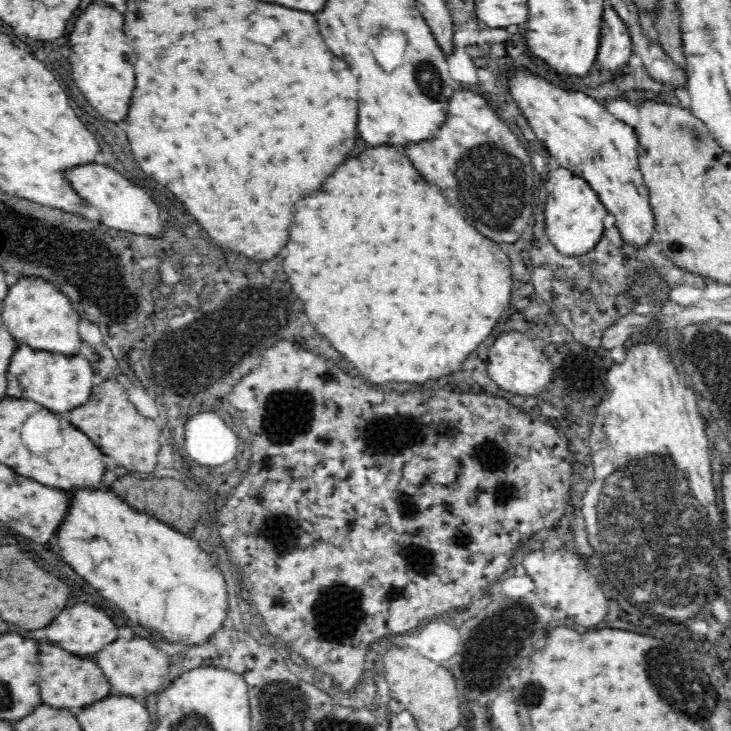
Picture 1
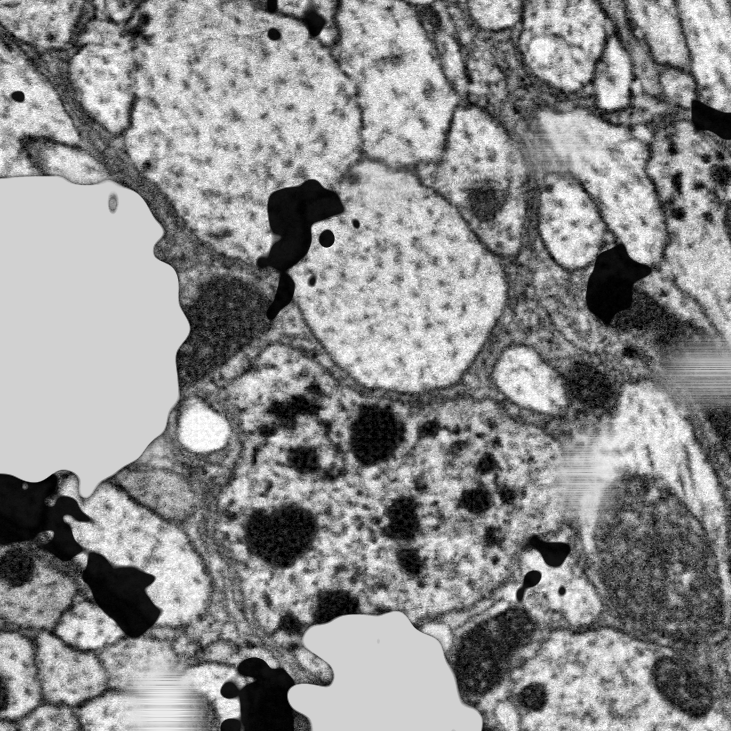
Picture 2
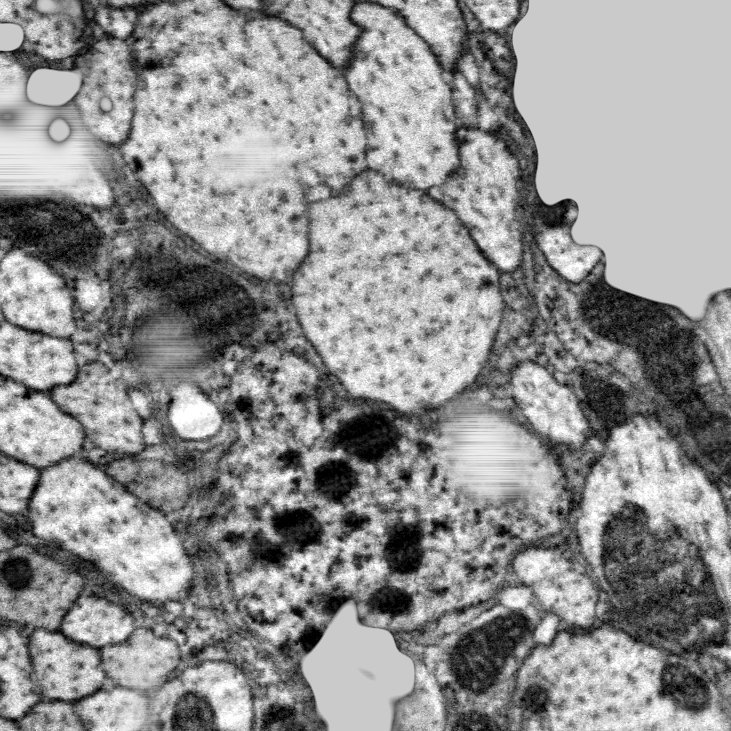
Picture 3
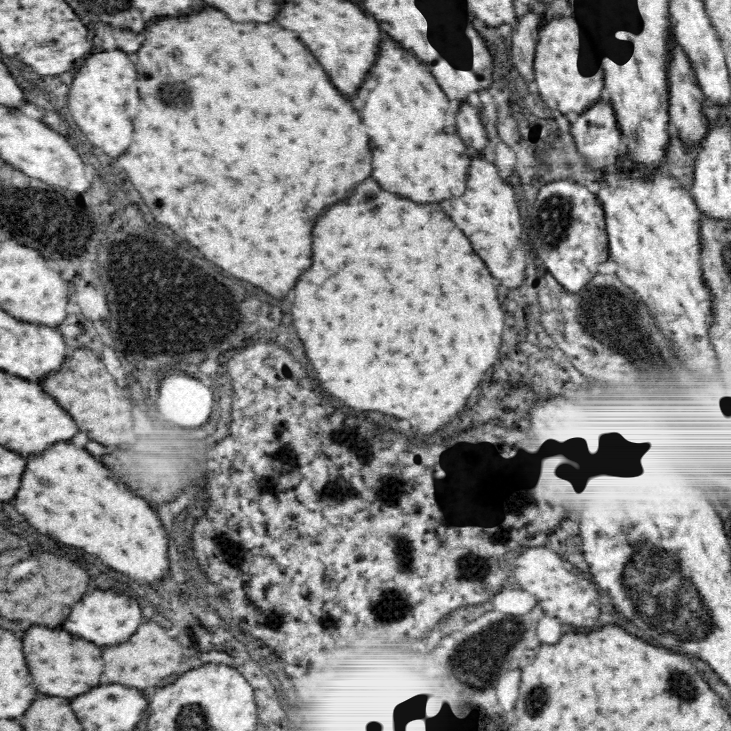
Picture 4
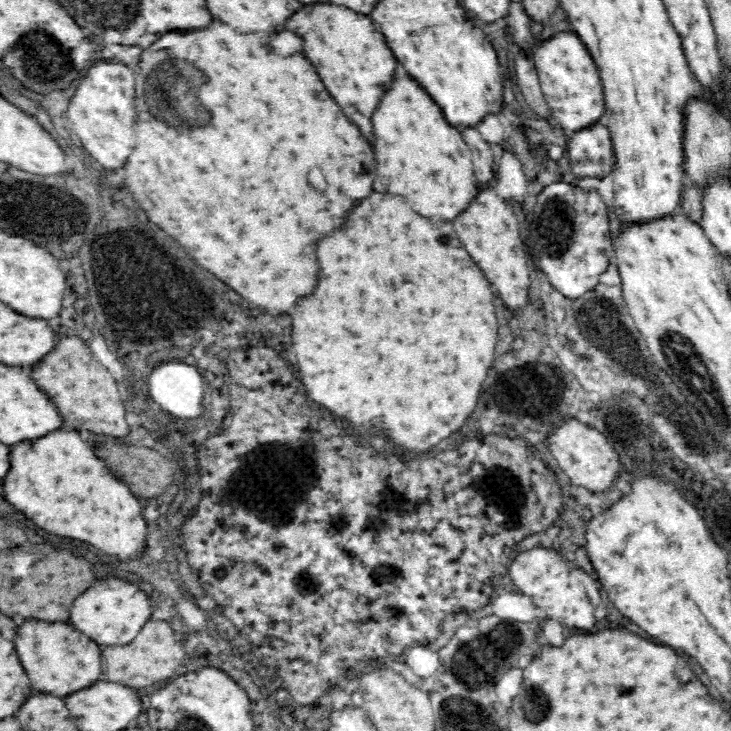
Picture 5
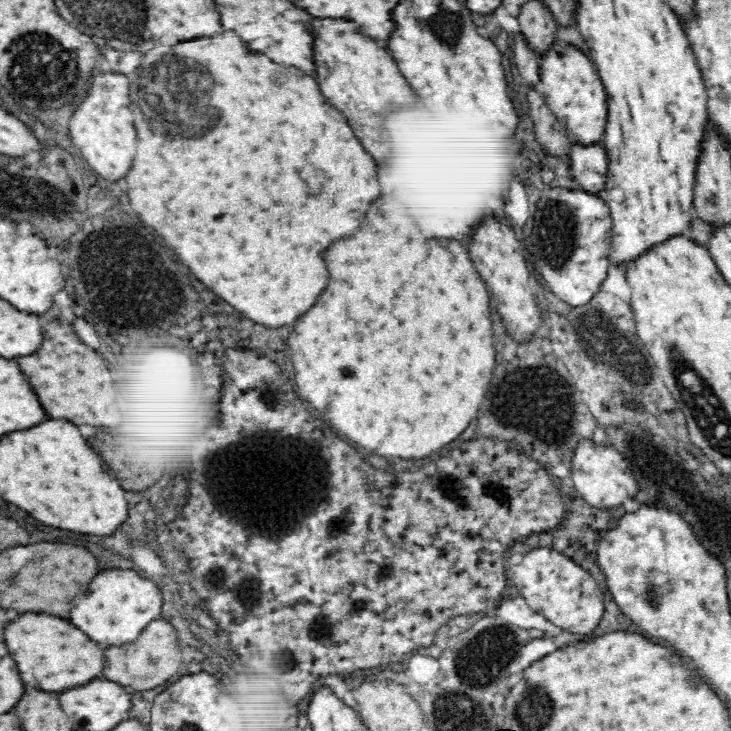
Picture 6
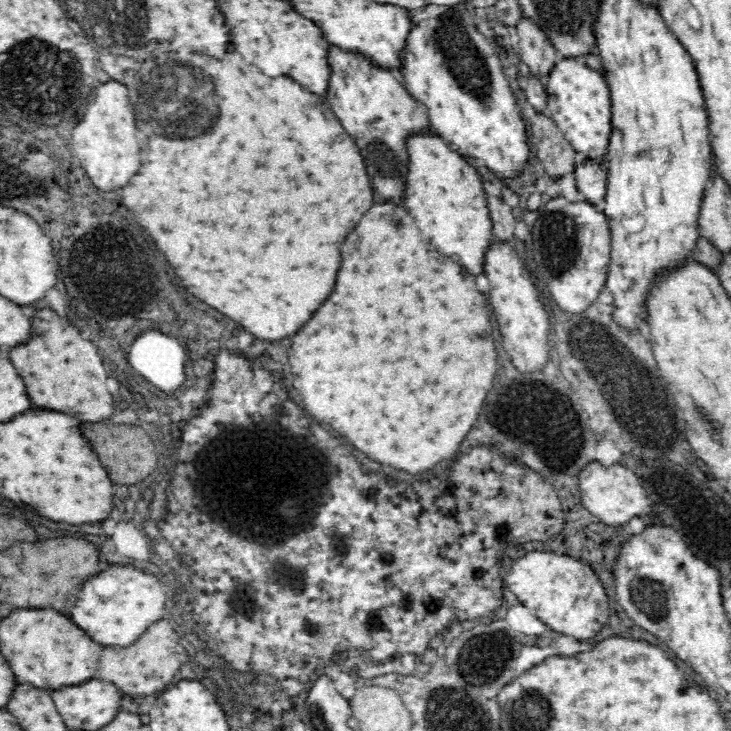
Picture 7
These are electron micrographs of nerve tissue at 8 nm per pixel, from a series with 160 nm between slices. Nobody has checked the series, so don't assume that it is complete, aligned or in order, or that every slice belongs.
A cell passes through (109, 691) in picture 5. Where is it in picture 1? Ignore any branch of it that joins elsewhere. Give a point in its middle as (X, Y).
(119, 722)

